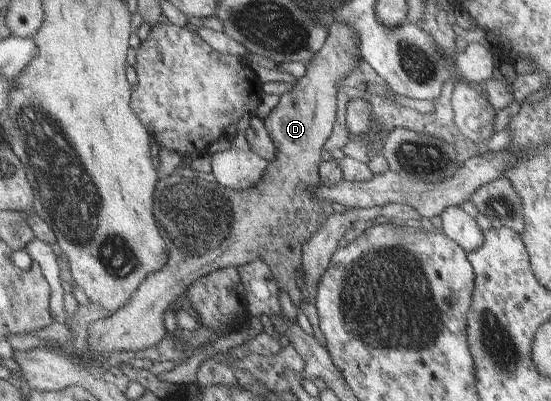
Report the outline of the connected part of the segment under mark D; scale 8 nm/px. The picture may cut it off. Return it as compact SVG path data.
M330 23L326 33L324 44L308 61L304 76L296 80L290 92L280 96L278 104L263 120L266 133L277 154L267 163L266 171L262 173L257 185L250 189L226 189L218 183L209 183L199 177L193 182L186 178L177 178L175 174L159 179L158 191L154 191L153 211L154 219L158 219L158 227L162 227L162 235L166 235L165 249L170 257L168 265L147 274L138 287L137 295L134 295L134 299L130 298L121 309L89 324L85 344L82 346L85 351L81 355L69 355L74 364L82 365L92 372L90 365L104 354L153 348L165 335L160 315L166 301L175 298L183 300L187 288L201 276L226 267L242 266L255 258L266 263L279 291L286 292L293 305L299 306L303 296L296 287L293 272L302 267L301 245L320 227L324 227L324 221L331 216L331 208L327 206L327 202L314 200L312 197L312 187L322 185L317 175L319 154L331 134L335 120L339 81L350 73L350 70L356 67L356 61L360 60L358 37L352 27L348 27L346 23Z

